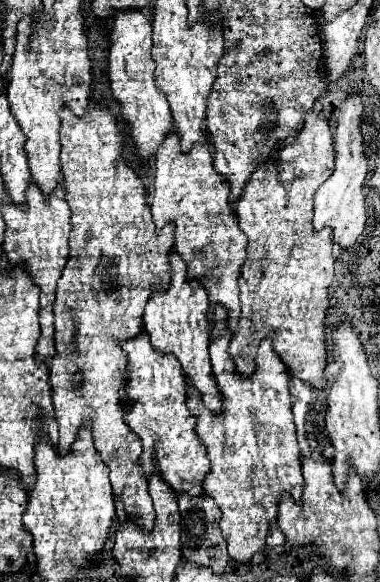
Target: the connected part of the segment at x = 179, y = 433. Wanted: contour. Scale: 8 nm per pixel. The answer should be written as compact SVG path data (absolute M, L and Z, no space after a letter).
M142 329L138 335L120 343L128 357L126 365L126 395L130 399L126 407L126 423L142 439L142 467L146 477L154 471L152 455L158 457L158 469L162 479L176 491L200 495L204 491L202 479L210 471L206 447L194 435L194 415L186 407L186 377L178 359L172 353L162 353L152 347L150 335Z

